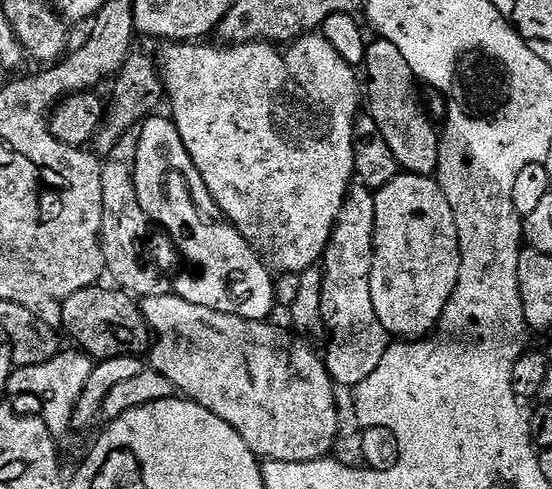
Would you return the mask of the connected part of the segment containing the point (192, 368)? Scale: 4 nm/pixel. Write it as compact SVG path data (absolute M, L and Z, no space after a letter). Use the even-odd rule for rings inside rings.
M175 295L145 297L144 318L150 330L151 368L166 375L187 400L197 401L206 411L218 415L250 447L257 458L282 463L306 463L327 458L340 433L340 413L336 410L337 386L328 374L325 358L287 328L279 329L271 320L251 321L210 307L198 307Z

